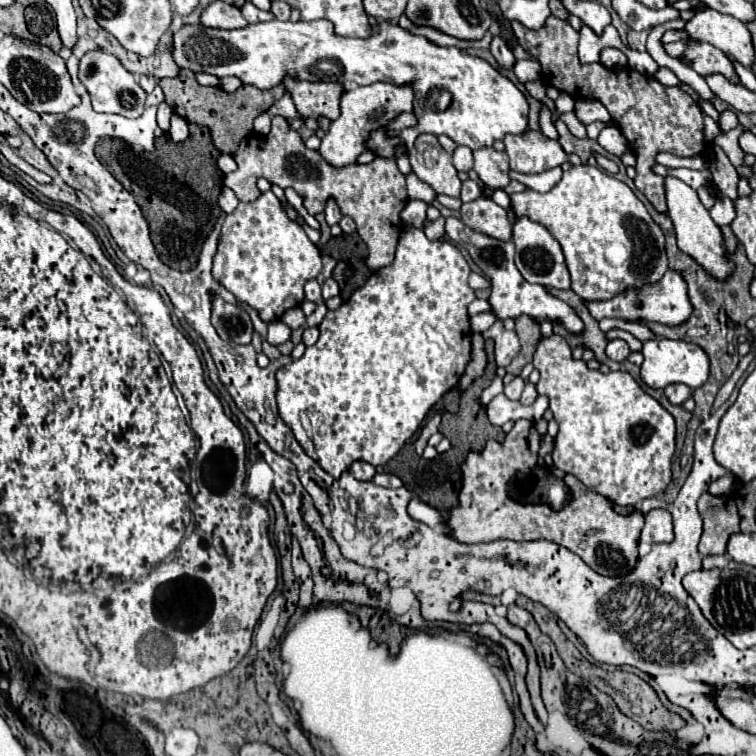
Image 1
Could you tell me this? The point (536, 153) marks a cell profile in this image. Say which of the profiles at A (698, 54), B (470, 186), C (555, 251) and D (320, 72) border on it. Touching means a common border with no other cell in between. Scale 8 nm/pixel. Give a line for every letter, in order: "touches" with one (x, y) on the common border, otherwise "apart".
A: apart
B: apart
C: apart
D: touches (514, 134)

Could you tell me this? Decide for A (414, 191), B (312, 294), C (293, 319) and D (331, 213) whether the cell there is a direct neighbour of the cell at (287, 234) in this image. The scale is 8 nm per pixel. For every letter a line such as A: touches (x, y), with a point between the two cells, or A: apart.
A: apart
B: touches (304, 287)
C: touches (289, 309)
D: apart

